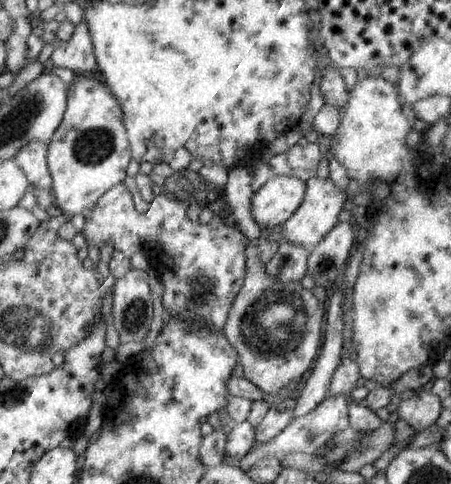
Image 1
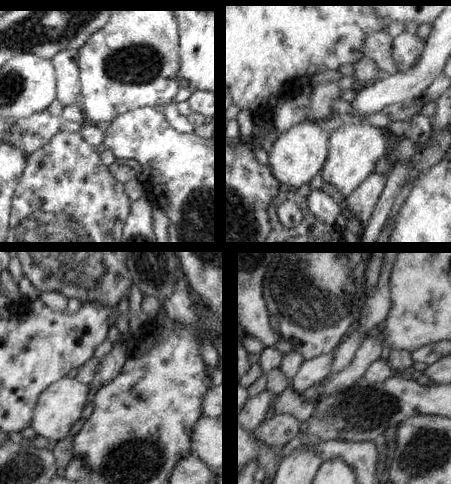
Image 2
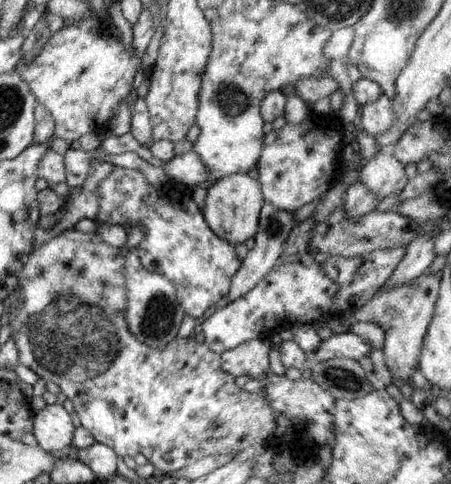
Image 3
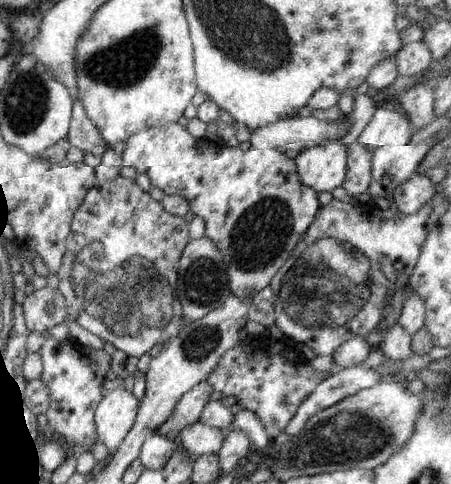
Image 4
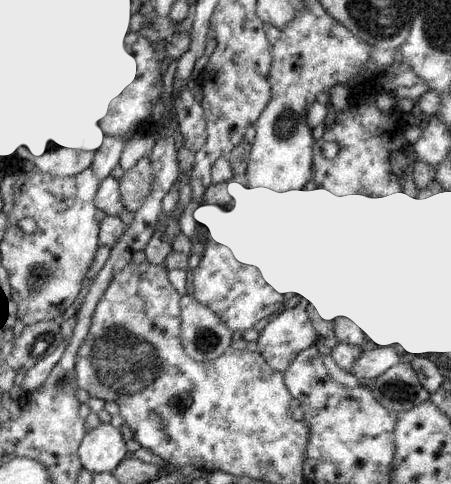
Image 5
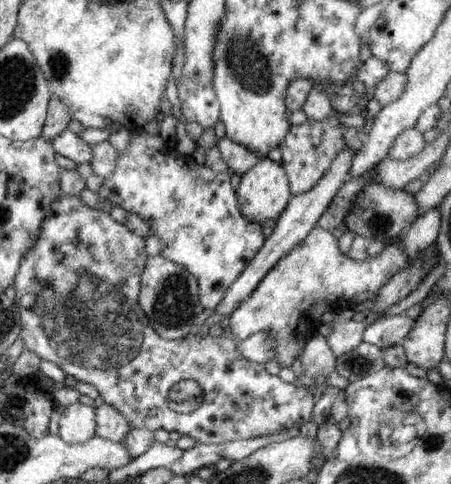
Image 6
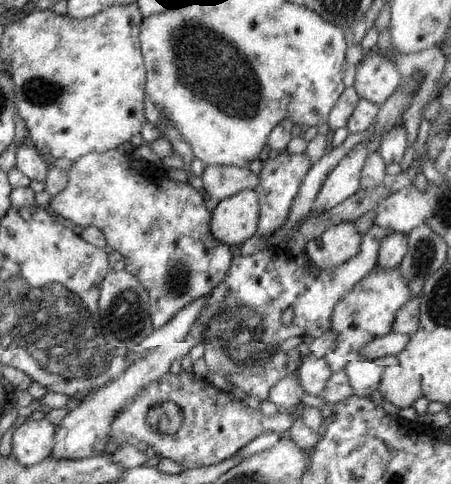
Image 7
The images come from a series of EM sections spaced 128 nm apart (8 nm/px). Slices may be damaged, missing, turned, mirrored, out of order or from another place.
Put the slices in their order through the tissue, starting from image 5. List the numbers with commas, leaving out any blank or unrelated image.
5, 3, 6, 7, 4, 2, 1

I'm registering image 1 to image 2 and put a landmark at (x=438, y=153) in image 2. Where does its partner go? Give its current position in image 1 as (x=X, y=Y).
(x=408, y=194)

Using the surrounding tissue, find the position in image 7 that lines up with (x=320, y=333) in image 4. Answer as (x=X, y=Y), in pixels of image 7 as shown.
(x=248, y=379)

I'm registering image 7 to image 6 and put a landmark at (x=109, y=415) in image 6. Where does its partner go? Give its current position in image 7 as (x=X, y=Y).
(x=74, y=433)

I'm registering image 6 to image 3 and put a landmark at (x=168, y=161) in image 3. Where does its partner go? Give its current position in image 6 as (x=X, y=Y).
(x=200, y=150)

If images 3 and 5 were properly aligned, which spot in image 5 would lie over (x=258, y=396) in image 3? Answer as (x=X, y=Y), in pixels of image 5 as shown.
(x=309, y=418)

